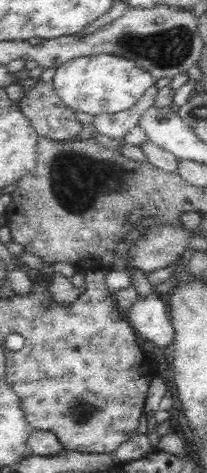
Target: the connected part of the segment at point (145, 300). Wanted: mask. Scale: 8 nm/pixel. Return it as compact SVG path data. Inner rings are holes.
M155 292L149 296L139 296L126 312L126 318L136 334L152 347L160 349L172 344L175 332L166 308L166 300Z

